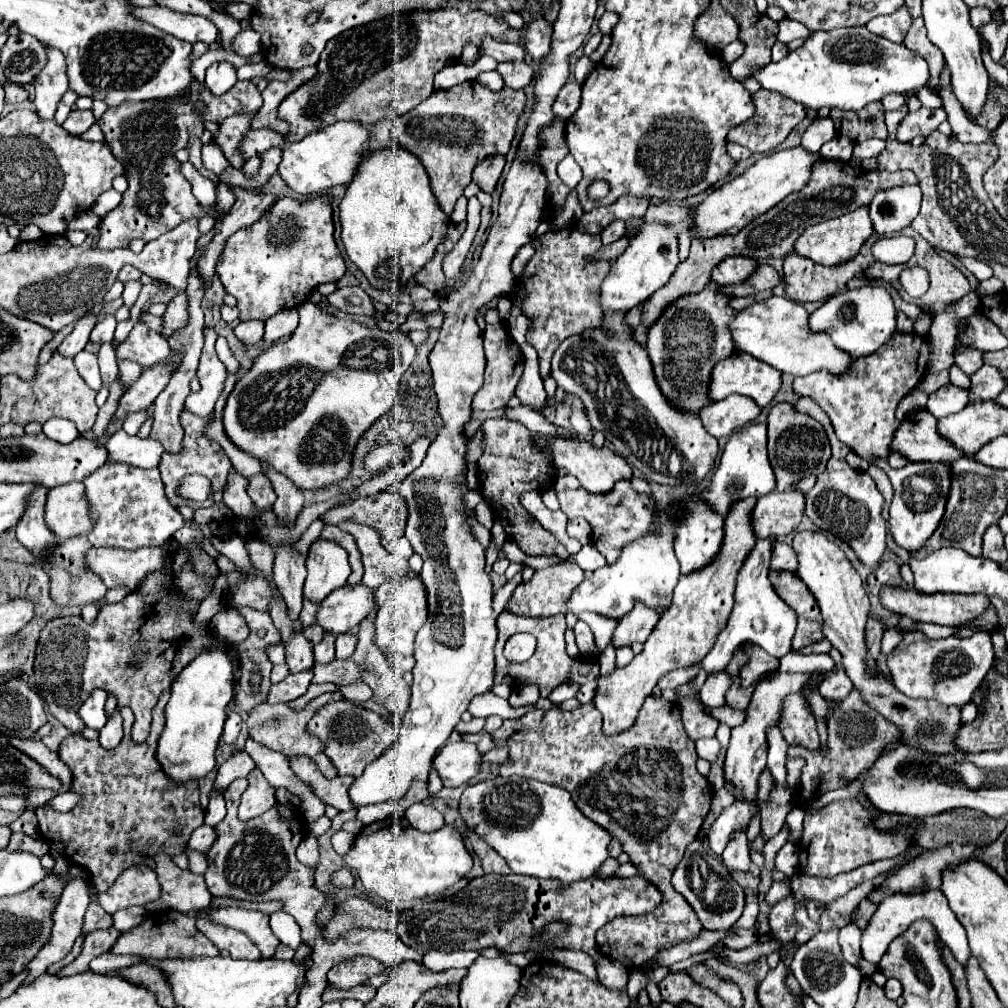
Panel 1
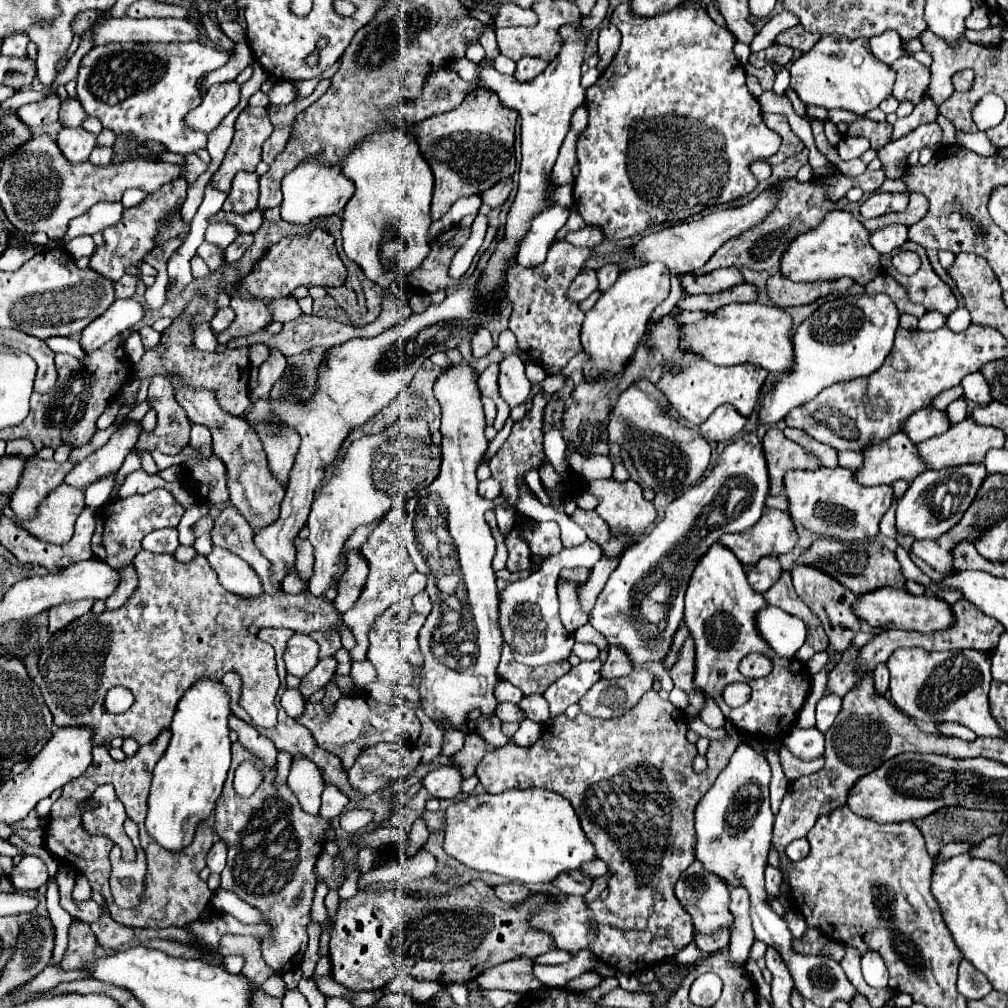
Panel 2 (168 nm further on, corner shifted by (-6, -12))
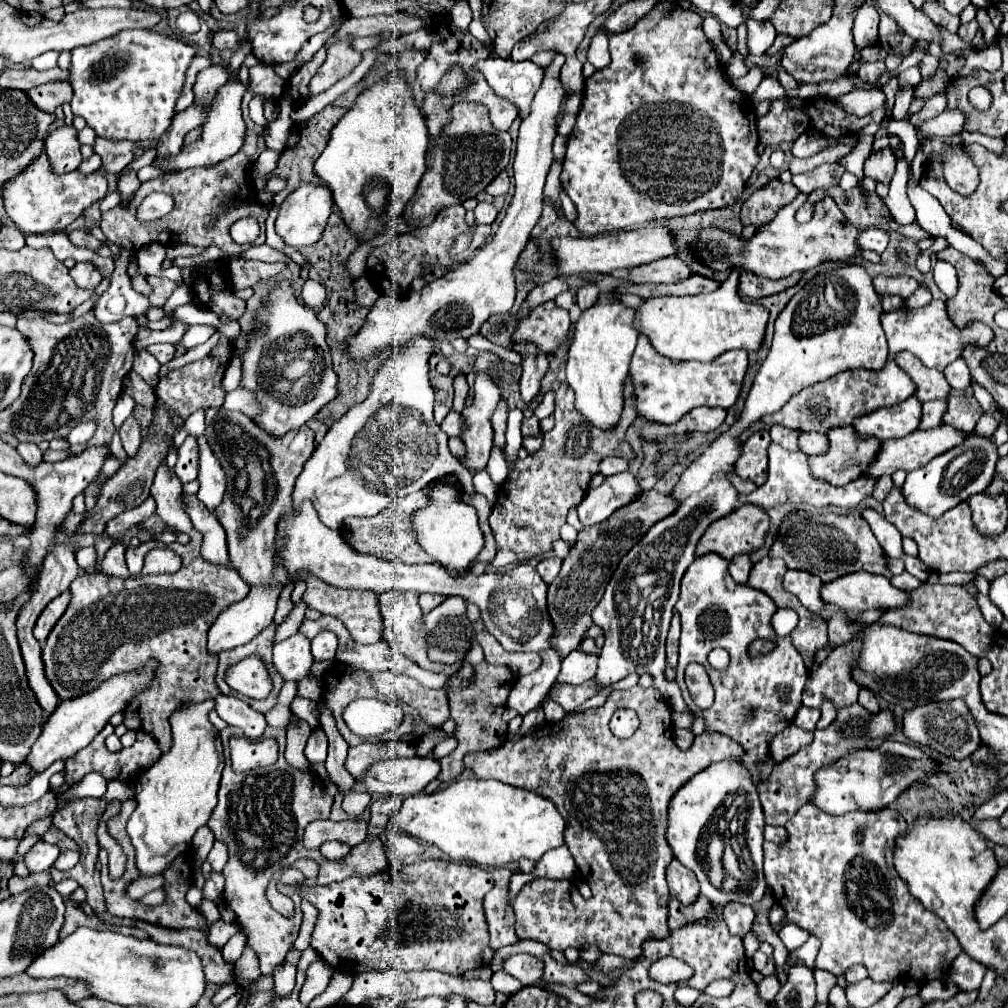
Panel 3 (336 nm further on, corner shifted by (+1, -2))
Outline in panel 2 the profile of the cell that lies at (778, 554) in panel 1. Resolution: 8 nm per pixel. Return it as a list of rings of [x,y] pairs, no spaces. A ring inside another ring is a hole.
[[[767,556],[747,570],[747,582],[755,592],[763,594],[767,592],[767,588],[775,584],[775,580],[779,580],[779,572],[781,572],[779,560],[775,556]]]

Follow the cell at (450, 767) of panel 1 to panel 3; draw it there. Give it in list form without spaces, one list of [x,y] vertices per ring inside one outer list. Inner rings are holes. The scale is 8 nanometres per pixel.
[[[426,756],[414,758],[396,758],[374,764],[366,776],[364,784],[370,792],[380,794],[396,794],[396,796],[412,796],[424,792],[424,788],[438,778],[440,762]]]

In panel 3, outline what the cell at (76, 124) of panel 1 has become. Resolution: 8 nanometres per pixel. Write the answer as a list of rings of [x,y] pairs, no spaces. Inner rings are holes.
[[[68,124],[58,126],[44,140],[44,148],[46,148],[46,154],[50,158],[52,170],[56,174],[76,170],[80,166],[80,162],[82,162],[78,130],[74,126],[68,126]]]

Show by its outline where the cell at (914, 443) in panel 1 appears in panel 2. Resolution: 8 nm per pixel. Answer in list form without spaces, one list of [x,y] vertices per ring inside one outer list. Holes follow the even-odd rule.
[[[897,432],[883,442],[871,442],[863,450],[863,466],[853,472],[857,484],[879,486],[893,484],[895,480],[911,482],[925,468],[915,460],[915,444]]]

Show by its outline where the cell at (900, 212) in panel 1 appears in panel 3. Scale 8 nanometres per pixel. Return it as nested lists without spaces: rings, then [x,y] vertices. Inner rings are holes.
[[[868,228],[868,230],[862,230],[860,236],[858,236],[858,246],[862,250],[874,250],[878,254],[882,254],[888,246],[888,240],[890,240],[890,232],[884,230],[884,228]]]

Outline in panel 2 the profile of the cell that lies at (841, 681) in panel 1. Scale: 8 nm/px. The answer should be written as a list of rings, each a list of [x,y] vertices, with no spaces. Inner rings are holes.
[[[827,694],[817,702],[817,724],[815,728],[821,732],[827,732],[831,724],[835,722],[835,716],[839,714],[841,708],[841,698],[835,694]]]

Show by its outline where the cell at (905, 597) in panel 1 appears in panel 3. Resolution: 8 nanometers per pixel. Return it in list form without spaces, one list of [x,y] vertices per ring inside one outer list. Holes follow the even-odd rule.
[[[868,572],[846,574],[822,586],[824,602],[844,608],[848,614],[858,614],[864,610],[888,610],[908,602],[908,592],[898,590],[888,578],[880,578]]]

